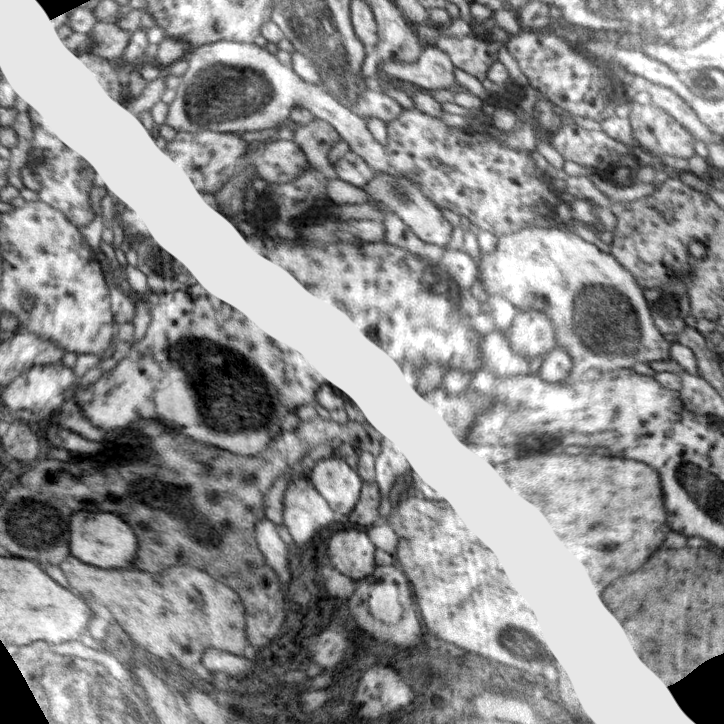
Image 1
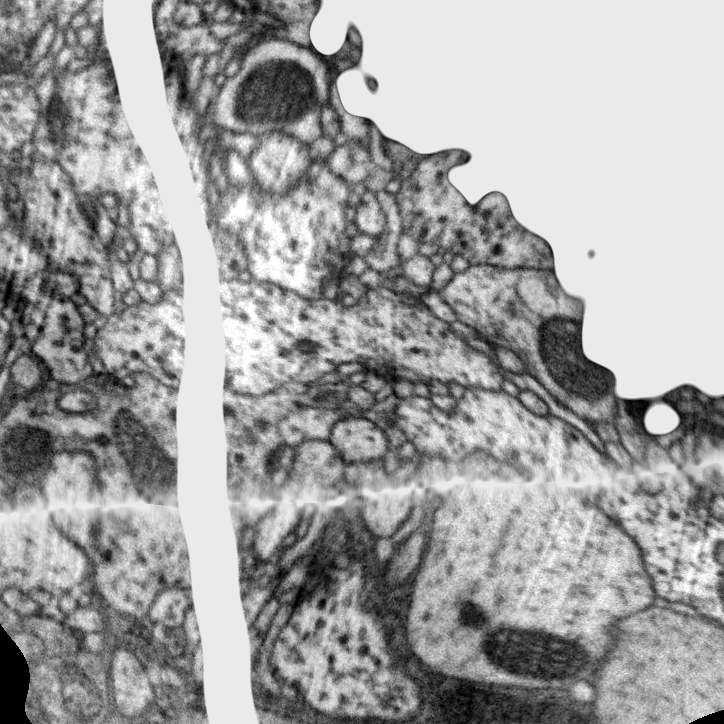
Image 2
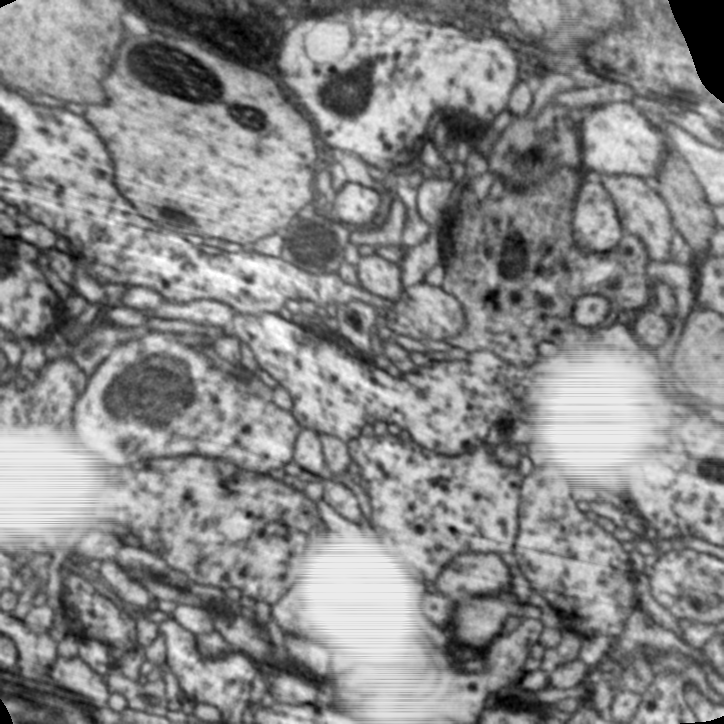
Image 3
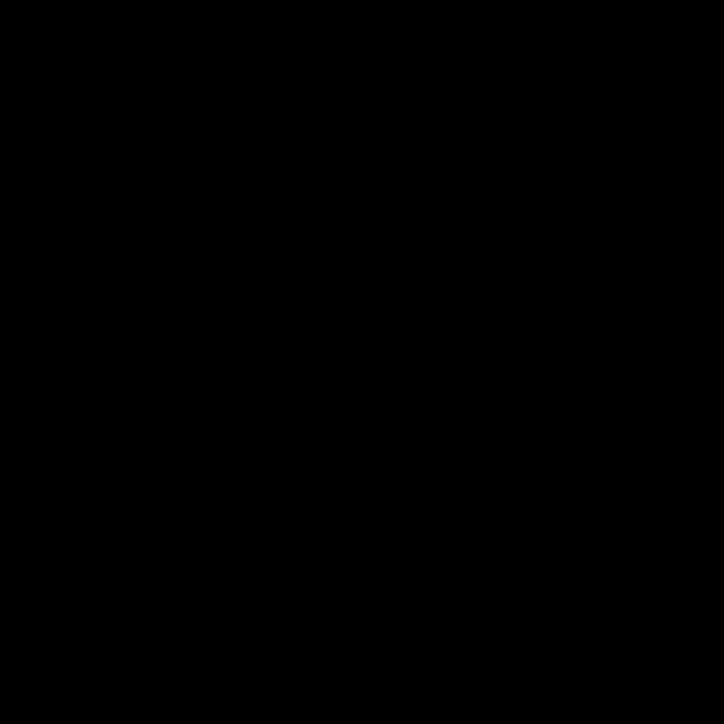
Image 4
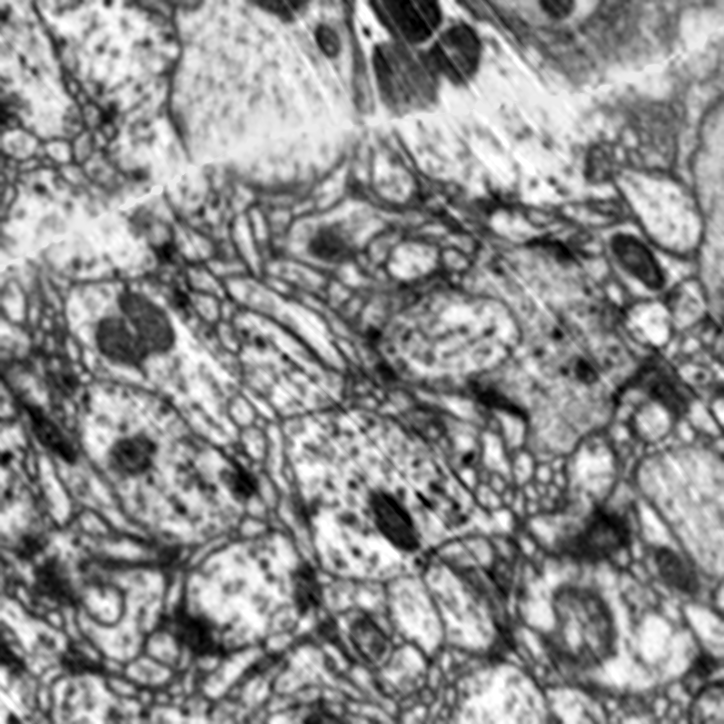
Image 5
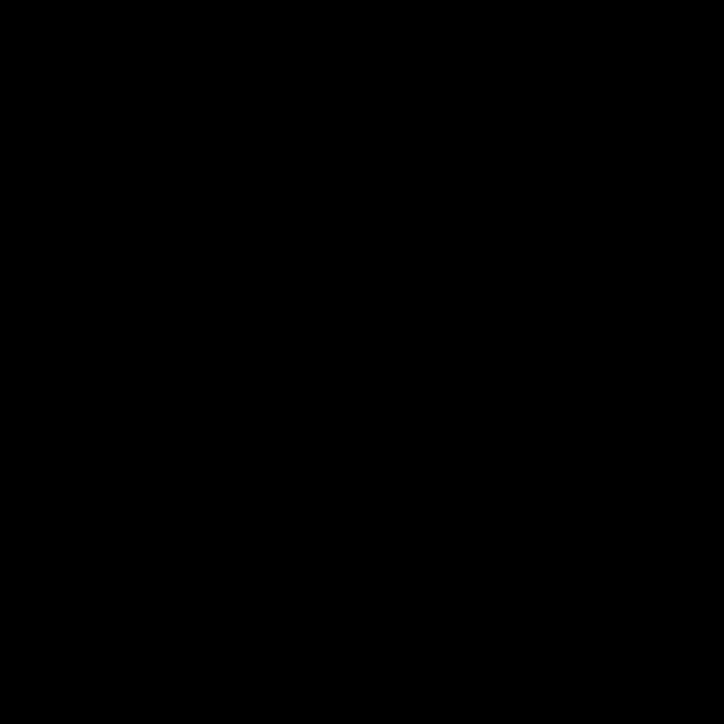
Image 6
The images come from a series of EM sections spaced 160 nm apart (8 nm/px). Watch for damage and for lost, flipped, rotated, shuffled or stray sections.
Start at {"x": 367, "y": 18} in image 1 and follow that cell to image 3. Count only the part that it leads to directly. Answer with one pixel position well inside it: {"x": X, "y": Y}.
{"x": 289, "y": 689}

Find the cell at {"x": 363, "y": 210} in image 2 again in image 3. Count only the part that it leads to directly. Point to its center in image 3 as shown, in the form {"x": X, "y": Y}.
{"x": 341, "y": 498}

